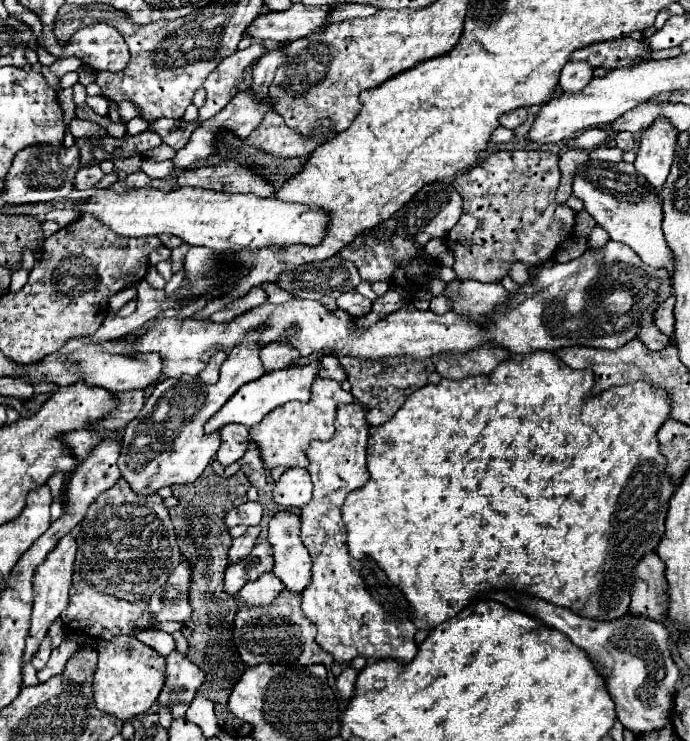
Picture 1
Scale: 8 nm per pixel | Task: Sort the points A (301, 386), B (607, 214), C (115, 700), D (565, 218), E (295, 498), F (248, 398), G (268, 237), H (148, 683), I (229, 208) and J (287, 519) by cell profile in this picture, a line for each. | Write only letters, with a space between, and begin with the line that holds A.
A F
B
C H
D
E
G I
J

